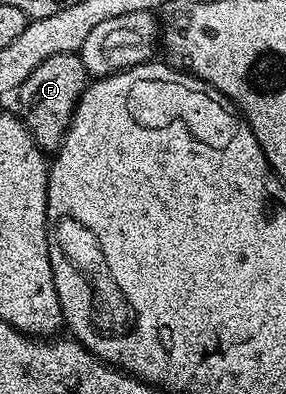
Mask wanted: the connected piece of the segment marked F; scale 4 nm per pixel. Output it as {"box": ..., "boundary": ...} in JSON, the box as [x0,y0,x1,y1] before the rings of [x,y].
{"box":[16,53,88,153],"boundary":[[[60,53],[56,57],[48,57],[48,61],[40,61],[40,65],[28,73],[18,88],[16,98],[22,106],[20,118],[43,153],[54,153],[61,147],[74,110],[78,108],[80,97],[86,92],[87,86],[88,74],[81,56],[78,53]]]}

